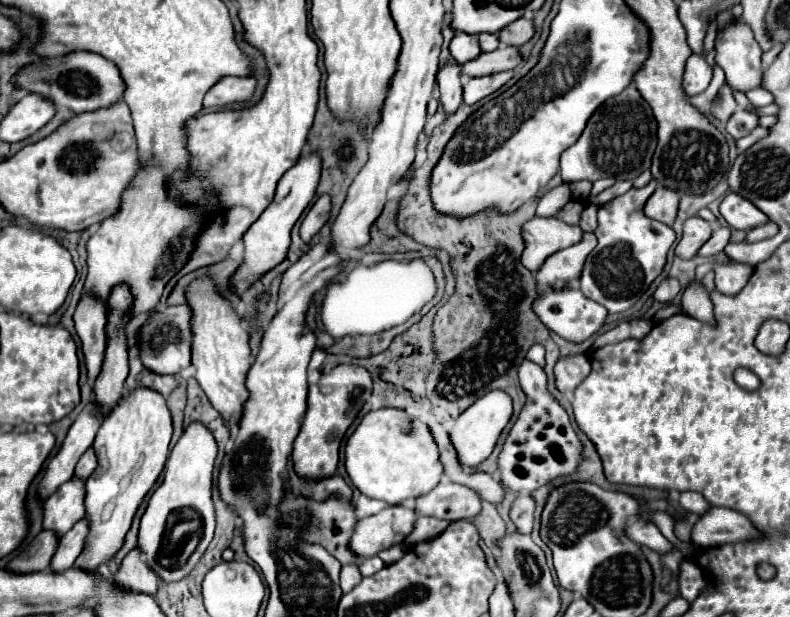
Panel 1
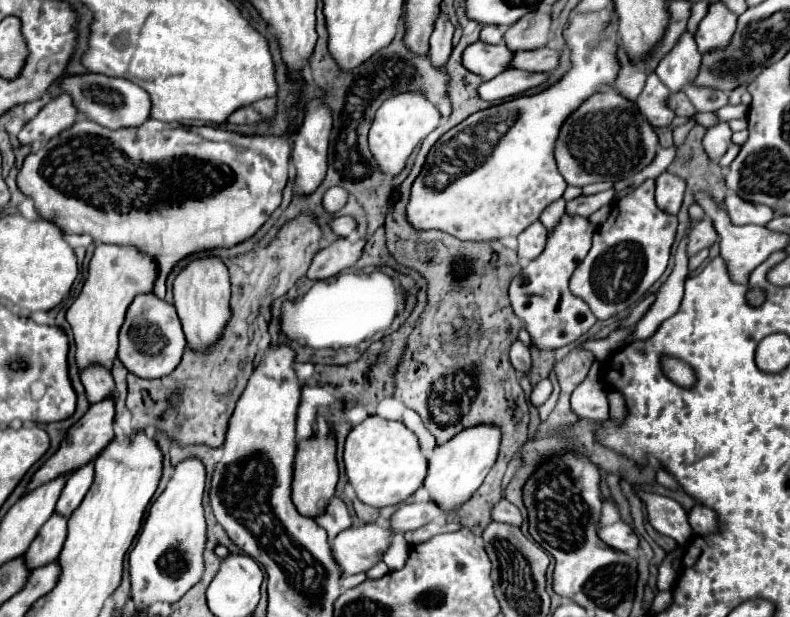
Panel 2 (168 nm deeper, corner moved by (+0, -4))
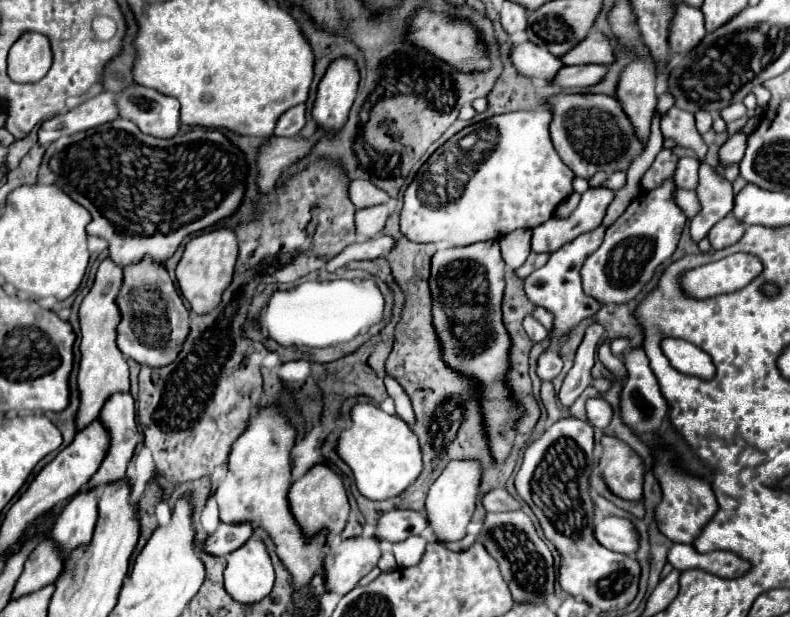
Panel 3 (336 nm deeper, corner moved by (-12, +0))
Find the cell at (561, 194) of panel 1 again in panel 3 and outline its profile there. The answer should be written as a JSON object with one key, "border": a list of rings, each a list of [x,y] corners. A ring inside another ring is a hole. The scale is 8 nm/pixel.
{"border":[[[597,226],[589,232],[583,232],[579,234],[575,240],[563,244],[557,252],[551,254],[549,262],[535,270],[533,274],[529,274],[525,280],[523,280],[523,288],[525,288],[525,294],[529,298],[531,304],[535,306],[541,306],[545,310],[549,310],[553,314],[553,328],[551,328],[551,344],[545,348],[545,352],[539,356],[539,364],[537,364],[537,376],[541,380],[553,380],[561,368],[563,368],[563,360],[561,360],[561,346],[565,344],[565,340],[569,338],[569,334],[585,320],[585,318],[591,318],[593,314],[597,314],[601,310],[601,302],[597,302],[595,298],[587,296],[581,288],[581,276],[579,276],[579,270],[585,262],[585,258],[589,254],[593,254],[601,242],[603,242],[603,236],[605,236],[605,226]]]}

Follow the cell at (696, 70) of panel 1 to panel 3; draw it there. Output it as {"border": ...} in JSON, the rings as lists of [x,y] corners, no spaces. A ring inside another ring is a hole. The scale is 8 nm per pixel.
{"border":[[[679,2],[679,12],[675,12],[675,20],[671,26],[669,48],[675,54],[685,54],[691,48],[695,48],[703,36],[705,36],[705,28],[703,28],[701,10]]]}

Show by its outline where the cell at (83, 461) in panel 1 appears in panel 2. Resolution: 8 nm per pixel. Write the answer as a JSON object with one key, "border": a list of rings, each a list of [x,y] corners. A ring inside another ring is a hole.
{"border":[[[93,462],[79,468],[75,474],[69,476],[59,500],[57,500],[57,506],[55,506],[55,512],[59,516],[65,516],[65,518],[71,518],[71,514],[77,510],[77,506],[81,504],[81,500],[85,498],[89,486],[93,484]]]}

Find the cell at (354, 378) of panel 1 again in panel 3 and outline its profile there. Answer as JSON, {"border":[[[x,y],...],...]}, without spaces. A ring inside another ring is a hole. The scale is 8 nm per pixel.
{"border":[[[315,464],[299,480],[295,480],[295,484],[289,490],[289,504],[293,516],[299,520],[301,528],[305,528],[305,532],[319,532],[319,528],[329,528],[331,532],[329,540],[331,536],[343,530],[349,516],[349,502],[347,502],[343,478],[327,464]]]}

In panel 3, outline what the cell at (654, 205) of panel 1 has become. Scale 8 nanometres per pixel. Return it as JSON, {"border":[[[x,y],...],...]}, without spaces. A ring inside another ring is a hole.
{"border":[[[681,158],[675,170],[675,184],[683,190],[695,190],[699,184],[699,160],[697,158]]]}

